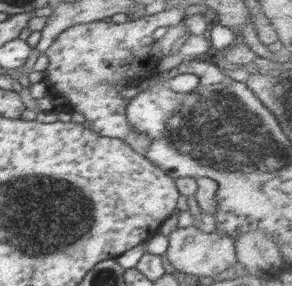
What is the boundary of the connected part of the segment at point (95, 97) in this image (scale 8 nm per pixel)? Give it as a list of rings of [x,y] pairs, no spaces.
[[[143,16],[124,23],[104,22],[104,20],[81,23],[63,31],[50,47],[43,52],[49,59],[44,79],[49,91],[64,97],[72,110],[83,114],[96,134],[123,140],[138,154],[146,154],[150,141],[130,129],[126,119],[126,103],[122,97],[122,87],[117,81],[141,77],[149,78],[160,59],[151,54],[152,34],[156,31],[152,16]]]

